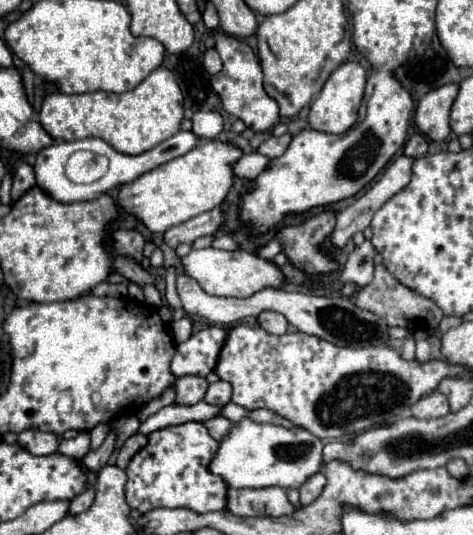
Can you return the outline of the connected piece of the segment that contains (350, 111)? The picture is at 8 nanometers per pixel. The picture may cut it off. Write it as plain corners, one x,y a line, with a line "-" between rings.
346,61
338,69
334,69
310,107
308,115
310,127
324,133
346,133
358,119
358,107
362,103
364,85
366,85
366,71
358,61

